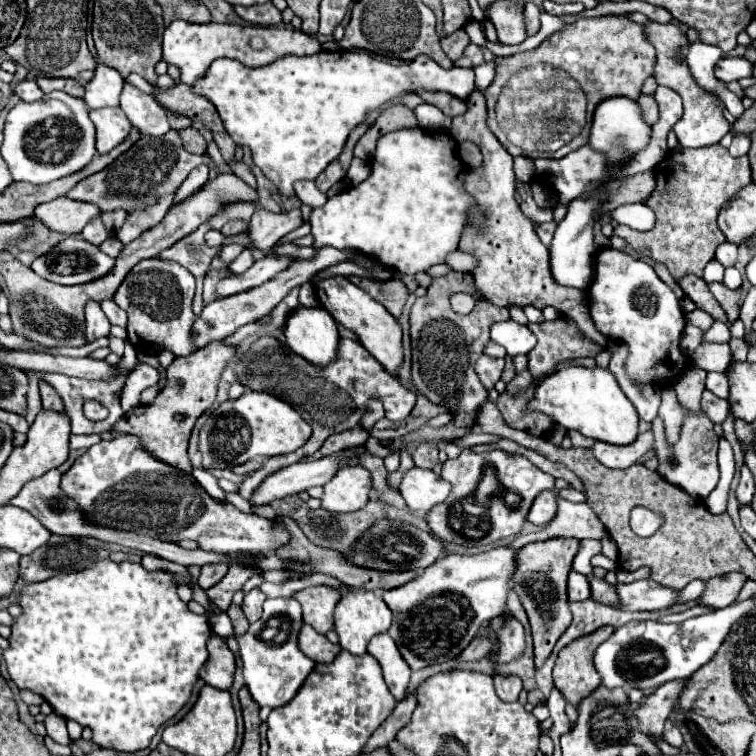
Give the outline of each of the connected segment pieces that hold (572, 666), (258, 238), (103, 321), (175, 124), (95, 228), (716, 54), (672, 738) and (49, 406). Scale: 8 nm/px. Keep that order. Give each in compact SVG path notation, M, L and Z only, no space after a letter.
M604 627L588 637L580 637L566 645L554 665L554 685L560 689L564 699L578 707L588 693L600 687L600 675L594 669L592 657L596 647L614 633L612 627Z
M256 209L252 221L250 221L250 239L252 245L266 255L274 255L276 243L294 231L300 225L300 213L298 211L286 211L286 213L270 213L264 209Z
M90 301L86 305L86 341L94 341L100 337L106 337L110 333L110 321L104 317L104 311L96 301Z
M166 109L166 115L168 115L168 121L170 121L170 129L174 129L174 131L180 131L180 129L186 129L186 127L192 125L192 121L188 121L188 117L168 113L168 109Z
M94 217L94 219L86 225L86 229L84 229L80 235L82 235L82 239L86 239L86 241L90 241L90 243L100 245L100 243L108 237L108 231L104 229L102 219L100 219L100 217Z
M693 42L690 45L686 61L690 68L692 79L708 93L714 93L718 95L726 109L738 119L742 113L744 113L744 107L742 107L742 101L738 95L730 93L726 89L724 83L720 83L716 77L714 77L714 63L722 58L723 52L720 48L705 44L702 42Z
M668 727L662 737L664 737L664 741L666 741L668 745L672 745L672 747L682 747L682 733L680 733L676 727Z
M40 383L40 397L42 397L42 409L44 411L62 411L62 399L58 397L58 393L48 385L48 383Z

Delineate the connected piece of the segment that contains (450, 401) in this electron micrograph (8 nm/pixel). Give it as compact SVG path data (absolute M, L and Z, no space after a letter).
M448 273L430 283L426 297L418 297L410 311L410 339L412 339L412 383L418 393L428 397L436 405L444 405L452 413L456 425L476 427L476 413L488 399L488 391L480 383L474 363L482 355L486 341L490 339L490 325L506 321L508 309L496 307L488 301L480 301L470 315L458 315L450 307L450 297L458 291L472 291L470 273Z

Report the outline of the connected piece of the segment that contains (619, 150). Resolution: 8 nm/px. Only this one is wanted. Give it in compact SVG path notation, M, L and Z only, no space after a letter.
M612 97L612 99L604 99L596 107L588 145L600 153L606 153L608 161L612 165L620 167L626 161L630 161L636 151L640 151L648 145L648 135L650 135L650 125L644 123L636 101L632 101L628 97Z

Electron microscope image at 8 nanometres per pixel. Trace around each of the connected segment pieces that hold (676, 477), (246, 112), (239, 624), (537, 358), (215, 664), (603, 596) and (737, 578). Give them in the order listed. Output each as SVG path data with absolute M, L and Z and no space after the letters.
M686 411L686 419L684 419L684 425L682 425L680 441L676 445L662 445L660 447L658 459L660 459L660 465L664 469L656 469L656 471L668 483L684 489L686 493L690 493L698 501L704 501L718 485L716 453L718 453L718 435L714 433L712 421L706 417L704 411L700 411L700 413Z
M320 51L308 57L288 55L258 69L244 67L234 59L218 59L212 63L206 77L194 85L194 93L214 103L234 143L250 147L254 163L264 171L272 185L282 195L292 195L294 181L316 179L336 157L340 157L350 131L366 119L370 109L378 109L390 99L410 93L416 87L446 91L458 99L466 99L474 91L474 71L462 67L442 69L426 55L416 57L412 63L392 65L374 59L366 51Z
M230 605L230 609L226 611L228 613L228 617L230 617L230 621L232 621L232 625L234 625L234 631L236 633L246 633L248 631L248 627L250 627L250 623L246 621L246 617L244 617L244 613L242 613L242 609L240 609L240 605Z
M560 317L556 321L544 321L544 323L528 323L528 329L536 335L538 343L528 353L528 369L534 377L544 375L548 369L556 367L562 361L578 359L578 357L596 357L602 349L592 343L590 339L584 339L576 327L574 321L568 317Z
M212 635L208 639L208 661L200 669L200 677L216 689L230 689L234 679L234 669L236 661L226 641L218 635Z
M592 577L590 579L590 587L592 587L592 599L596 599L598 603L604 603L608 607L618 607L618 599L616 599L616 591L612 585L608 585L604 579Z
M728 573L722 577L714 577L706 583L706 589L700 595L698 605L710 607L710 609L728 607L738 597L744 583L746 583L746 579L740 573Z

